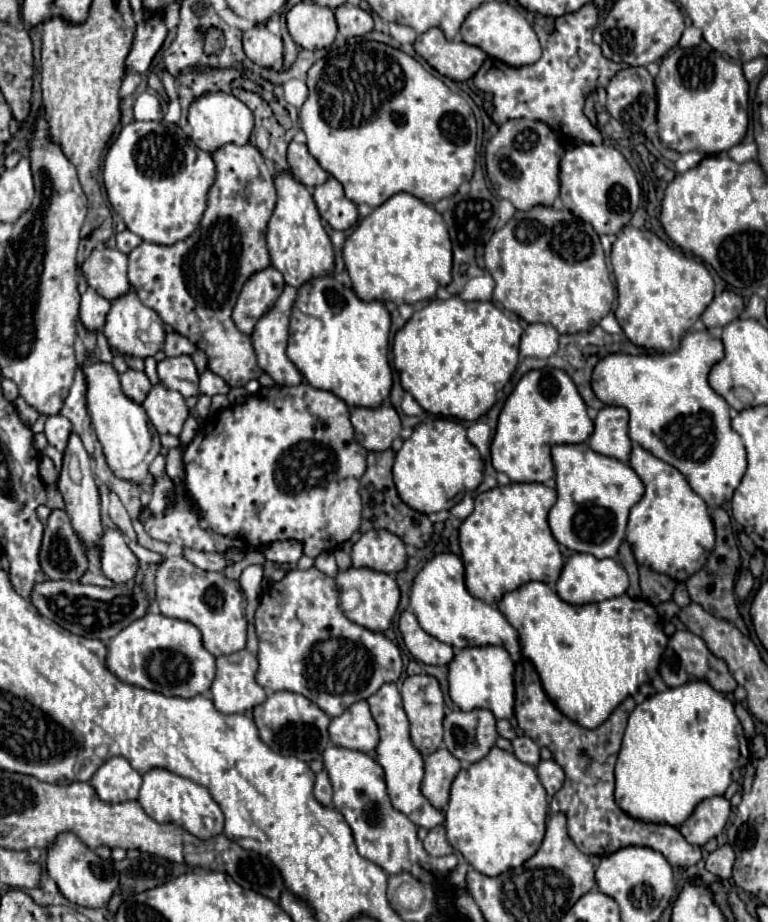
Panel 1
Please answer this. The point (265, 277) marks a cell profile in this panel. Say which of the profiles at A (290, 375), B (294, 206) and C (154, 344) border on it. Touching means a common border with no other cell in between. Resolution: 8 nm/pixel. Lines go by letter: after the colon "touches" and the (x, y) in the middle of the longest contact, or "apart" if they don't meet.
A: touches (267, 310)
B: touches (280, 272)
C: apart

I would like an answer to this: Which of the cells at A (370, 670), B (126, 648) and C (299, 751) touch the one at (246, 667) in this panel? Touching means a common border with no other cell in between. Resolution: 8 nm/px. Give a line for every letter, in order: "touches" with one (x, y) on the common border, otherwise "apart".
A: touches (255, 676)
B: touches (213, 676)
C: touches (260, 703)

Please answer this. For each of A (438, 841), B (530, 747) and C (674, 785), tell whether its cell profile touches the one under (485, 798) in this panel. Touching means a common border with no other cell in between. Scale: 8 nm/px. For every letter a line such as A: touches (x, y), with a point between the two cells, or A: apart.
A: touches (447, 838)
B: touches (521, 760)
C: apart

